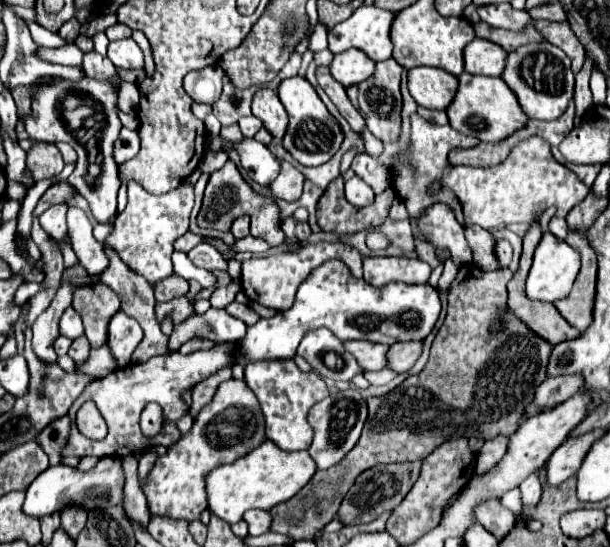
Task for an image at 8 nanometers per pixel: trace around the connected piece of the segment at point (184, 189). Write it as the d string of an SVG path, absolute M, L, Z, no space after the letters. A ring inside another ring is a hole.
M127 182L129 202L127 208L115 220L115 232L105 240L109 246L117 250L121 260L137 274L147 278L153 286L157 280L173 274L171 254L173 242L189 230L189 216L195 204L195 188L189 182L183 182L164 195L153 196L141 184Z

